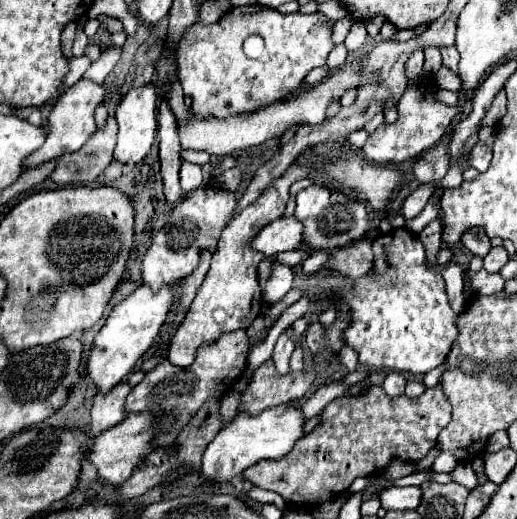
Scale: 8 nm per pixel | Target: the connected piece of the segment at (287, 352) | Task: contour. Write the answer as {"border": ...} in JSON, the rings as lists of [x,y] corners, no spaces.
{"border":[[[283,332],[275,344],[275,350],[273,350],[273,362],[275,362],[275,368],[279,374],[289,372],[289,358],[291,358],[293,350],[295,350],[293,340],[289,340],[287,332]]]}

